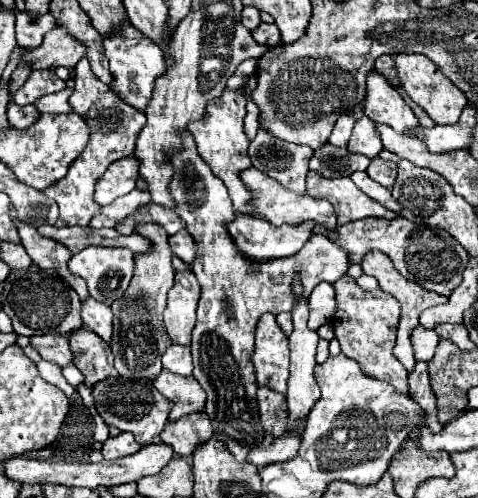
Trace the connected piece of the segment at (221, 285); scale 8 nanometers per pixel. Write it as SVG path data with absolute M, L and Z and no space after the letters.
M184 129L178 135L182 139L182 149L170 151L168 155L174 169L168 191L176 203L174 213L186 221L186 229L194 237L196 259L192 263L192 271L202 287L198 321L192 335L194 377L208 393L204 411L212 421L214 437L224 443L234 459L246 461L246 451L258 445L264 437L262 431L258 433L254 365L250 363L250 355L254 351L254 323L258 323L262 313L278 315L282 311L292 311L296 303L292 279L296 275L300 275L300 283L308 295L320 281L338 281L346 275L352 263L350 255L322 233L314 233L302 251L290 257L254 261L242 255L226 229L226 225L236 217L236 211L224 183L214 177L210 167L198 155L192 133Z

